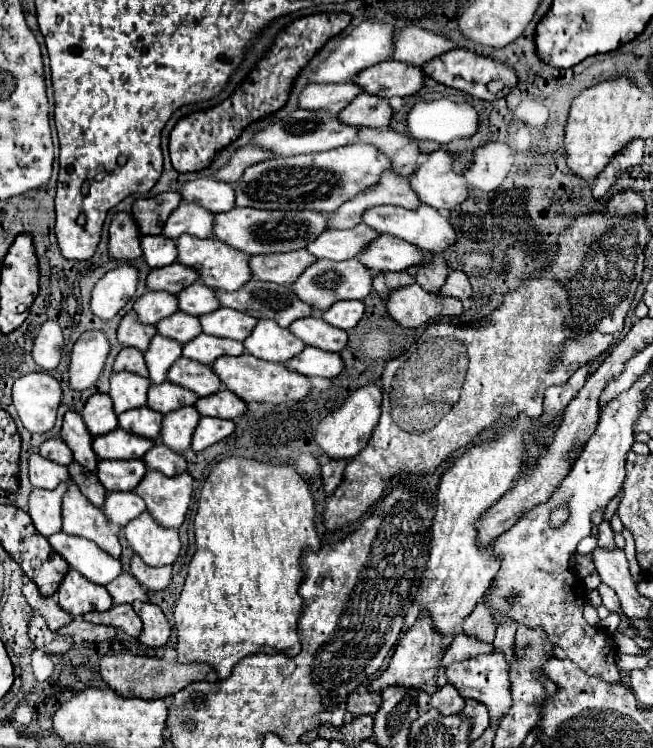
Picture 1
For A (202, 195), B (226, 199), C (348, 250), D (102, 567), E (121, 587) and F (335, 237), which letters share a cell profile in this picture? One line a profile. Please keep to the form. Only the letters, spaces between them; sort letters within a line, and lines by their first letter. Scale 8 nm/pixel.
A B
C F
D
E

